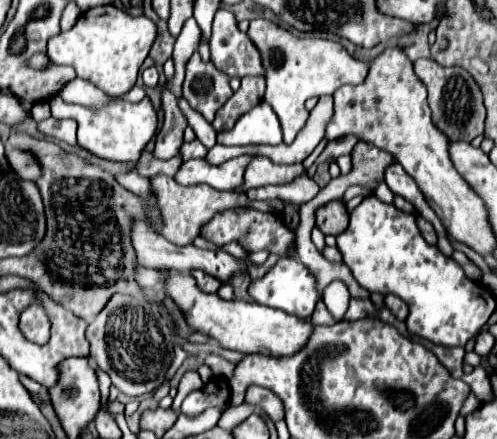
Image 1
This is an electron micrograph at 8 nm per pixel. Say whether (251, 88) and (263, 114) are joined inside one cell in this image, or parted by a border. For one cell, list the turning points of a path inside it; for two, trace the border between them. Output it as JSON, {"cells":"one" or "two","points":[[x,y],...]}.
{"cells":"two","points":[[217,133],[233,128],[242,114],[245,114],[263,101]]}

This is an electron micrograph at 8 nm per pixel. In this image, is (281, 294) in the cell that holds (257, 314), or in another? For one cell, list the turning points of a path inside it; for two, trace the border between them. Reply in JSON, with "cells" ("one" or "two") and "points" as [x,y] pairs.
{"cells":"two","points":[[253,301],[270,308],[295,314],[298,318],[311,319]]}

